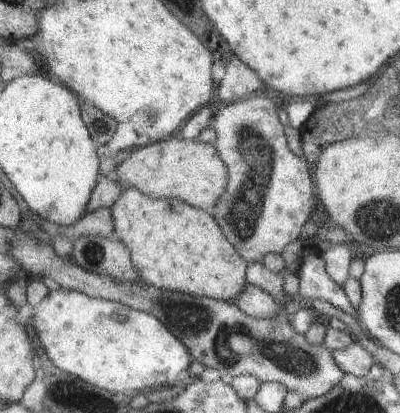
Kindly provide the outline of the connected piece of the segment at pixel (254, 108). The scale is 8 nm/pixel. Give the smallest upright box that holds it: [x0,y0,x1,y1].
[208,95,315,267]

